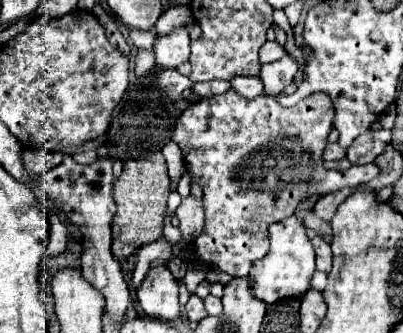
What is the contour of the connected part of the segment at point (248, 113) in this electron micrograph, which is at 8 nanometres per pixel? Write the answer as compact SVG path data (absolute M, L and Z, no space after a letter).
M232 89L190 103L176 119L172 141L182 149L192 183L198 183L204 191L206 229L202 237L194 241L194 257L232 277L246 277L250 265L268 253L268 225L290 217L298 203L312 195L328 195L378 177L378 169L374 169L372 163L346 171L330 171L324 167L324 145L316 145L316 135L328 135L332 123L334 105L326 93L312 93L290 109L278 105L274 97L260 95L256 99L244 99Z

